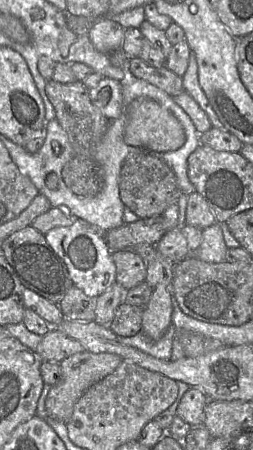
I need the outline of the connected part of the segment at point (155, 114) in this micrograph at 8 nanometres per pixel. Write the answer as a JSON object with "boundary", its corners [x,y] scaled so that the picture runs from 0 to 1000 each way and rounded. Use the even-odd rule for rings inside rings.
{"boundary":[[[542,218],[510,231],[490,316],[609,338],[708,331],[735,311],[704,264],[613,222]]]}

